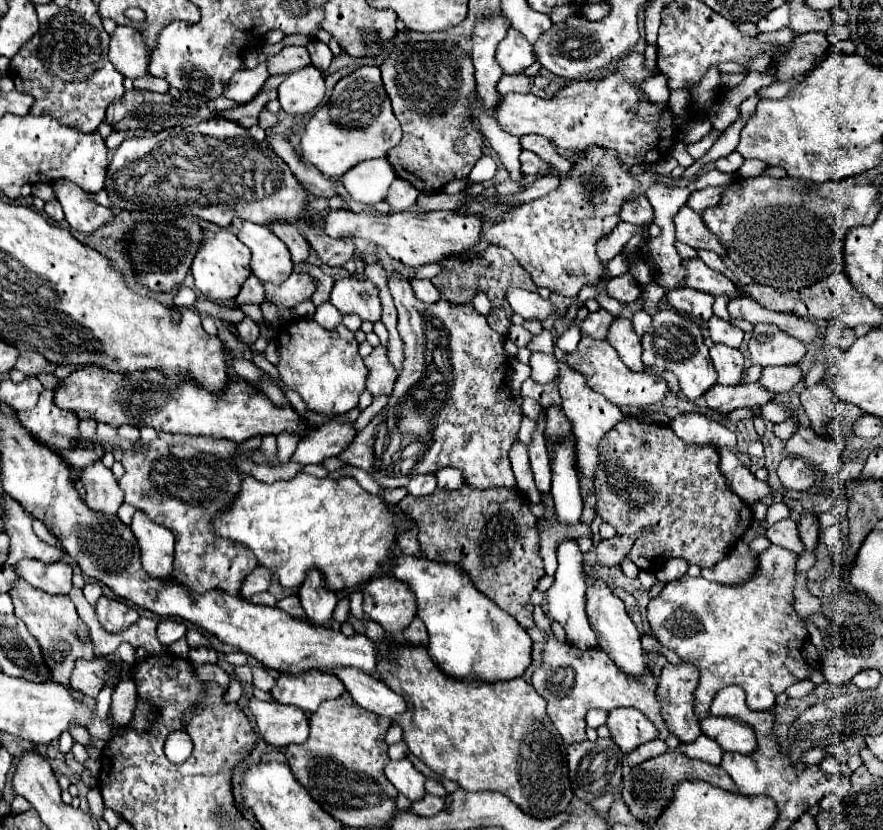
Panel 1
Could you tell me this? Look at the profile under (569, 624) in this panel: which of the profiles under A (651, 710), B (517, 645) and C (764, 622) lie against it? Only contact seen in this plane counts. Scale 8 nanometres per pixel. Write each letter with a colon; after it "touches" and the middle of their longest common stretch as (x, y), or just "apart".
A: touches (586, 649)
B: apart
C: apart

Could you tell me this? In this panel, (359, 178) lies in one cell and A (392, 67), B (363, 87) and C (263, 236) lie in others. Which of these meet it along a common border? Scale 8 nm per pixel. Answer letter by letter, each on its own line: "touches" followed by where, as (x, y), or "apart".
A: touches (391, 165)
B: touches (361, 161)
C: apart

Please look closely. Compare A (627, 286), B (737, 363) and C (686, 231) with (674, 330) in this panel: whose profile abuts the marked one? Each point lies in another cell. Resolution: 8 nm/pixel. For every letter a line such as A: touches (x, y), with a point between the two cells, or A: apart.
A: apart
B: touches (713, 365)
C: apart

